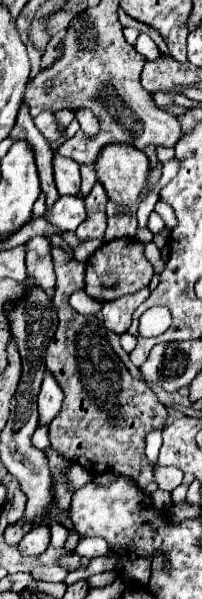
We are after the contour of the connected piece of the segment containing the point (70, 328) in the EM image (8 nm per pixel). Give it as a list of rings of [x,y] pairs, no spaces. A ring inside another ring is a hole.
[[[53,247],[53,261],[55,261],[55,273],[57,275],[52,301],[57,313],[59,313],[59,327],[57,327],[55,337],[51,339],[51,343],[47,347],[45,365],[55,375],[57,383],[61,385],[65,399],[63,399],[63,409],[59,411],[59,415],[49,425],[51,447],[59,455],[65,455],[67,459],[71,459],[75,463],[85,465],[91,473],[113,471],[115,475],[133,477],[139,483],[139,487],[147,495],[151,495],[157,489],[157,485],[153,481],[153,467],[147,463],[147,457],[145,457],[145,437],[151,431],[163,429],[169,413],[167,413],[165,405],[159,403],[155,393],[145,385],[145,381],[133,379],[131,373],[127,371],[127,367],[123,365],[123,361],[115,355],[115,351],[111,349],[111,345],[107,341],[107,329],[103,327],[103,321],[97,315],[77,313],[69,304],[71,293],[83,287],[85,263],[71,259],[63,247]]]

